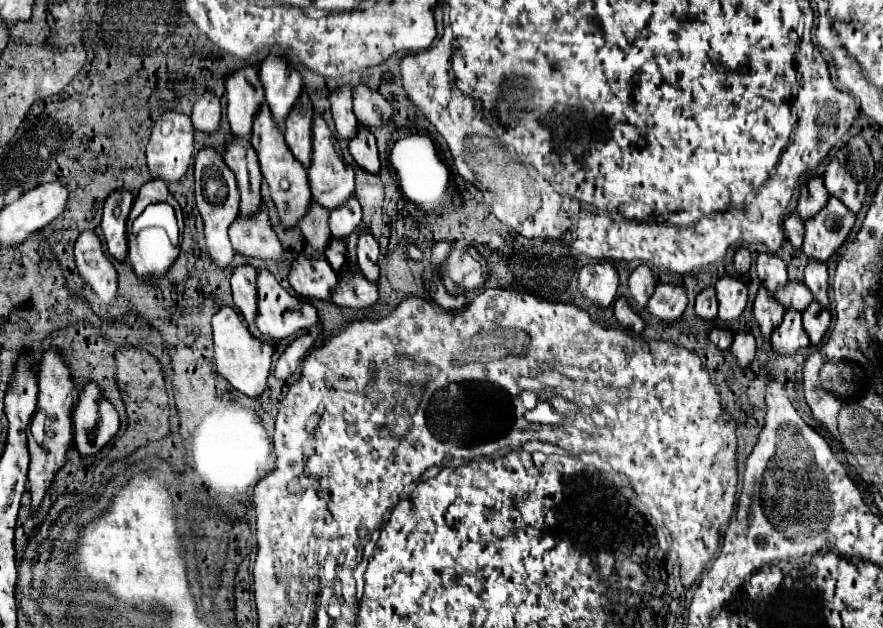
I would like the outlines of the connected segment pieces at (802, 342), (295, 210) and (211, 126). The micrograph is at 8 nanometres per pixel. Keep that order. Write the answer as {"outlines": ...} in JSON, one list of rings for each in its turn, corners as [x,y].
{"outlines":[[[[786,309],[782,323],[772,331],[770,343],[778,355],[790,355],[802,347],[810,345],[810,339],[802,327],[802,313],[796,309]]],[[[260,105],[260,117],[256,117],[256,125],[252,125],[252,141],[250,141],[258,153],[260,159],[260,169],[262,169],[262,177],[268,181],[270,191],[272,191],[272,199],[278,207],[278,215],[286,225],[296,225],[308,205],[310,205],[310,187],[308,187],[308,175],[306,169],[300,165],[300,161],[296,161],[296,157],[292,157],[292,151],[288,149],[286,141],[284,141],[284,133],[280,129],[280,125],[276,125],[276,121],[272,121],[272,117],[268,117],[268,105]]],[[[204,91],[198,101],[194,103],[194,111],[192,111],[192,123],[194,129],[202,131],[202,133],[212,133],[218,129],[220,123],[220,101],[214,93]]]]}

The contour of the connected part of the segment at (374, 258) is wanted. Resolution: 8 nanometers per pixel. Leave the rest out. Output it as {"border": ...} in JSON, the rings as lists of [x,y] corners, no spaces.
{"border":[[[364,227],[358,235],[358,267],[370,281],[378,281],[378,253],[378,243],[372,237],[372,231]]]}

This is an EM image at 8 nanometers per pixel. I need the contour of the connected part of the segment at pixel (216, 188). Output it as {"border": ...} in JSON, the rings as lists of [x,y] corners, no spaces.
{"border":[[[204,147],[194,155],[194,177],[196,177],[196,205],[204,219],[204,235],[206,235],[208,253],[210,257],[218,261],[220,267],[228,267],[234,257],[234,249],[228,237],[228,227],[236,219],[238,203],[240,203],[236,177],[224,163],[222,155],[218,155],[218,151],[210,147]]]}

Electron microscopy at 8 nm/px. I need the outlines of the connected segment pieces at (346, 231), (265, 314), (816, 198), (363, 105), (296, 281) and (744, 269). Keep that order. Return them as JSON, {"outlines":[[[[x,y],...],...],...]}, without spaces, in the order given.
{"outlines":[[[[352,197],[352,201],[348,201],[348,205],[340,205],[340,209],[332,209],[330,219],[328,219],[328,227],[332,237],[336,239],[346,239],[362,221],[362,209],[356,197]]],[[[258,269],[258,279],[256,279],[256,291],[258,291],[258,313],[256,313],[256,327],[260,329],[260,333],[270,335],[274,339],[284,339],[288,335],[298,333],[300,329],[312,327],[318,323],[318,315],[316,309],[308,303],[298,299],[296,295],[288,293],[278,281],[276,277],[268,271],[268,269]]],[[[812,177],[812,179],[808,179],[808,183],[802,187],[800,199],[798,199],[798,213],[802,215],[802,219],[812,217],[812,215],[818,213],[826,203],[828,203],[828,191],[824,189],[822,177]]],[[[366,85],[354,87],[354,115],[366,127],[380,127],[392,115],[392,105]]],[[[298,253],[290,263],[288,281],[298,295],[330,299],[330,291],[336,287],[338,279],[336,271],[330,269],[326,259]]],[[[740,247],[738,251],[736,251],[736,255],[734,255],[734,267],[736,267],[736,271],[738,273],[748,273],[748,269],[750,269],[750,251],[746,249],[746,247]]]]}

